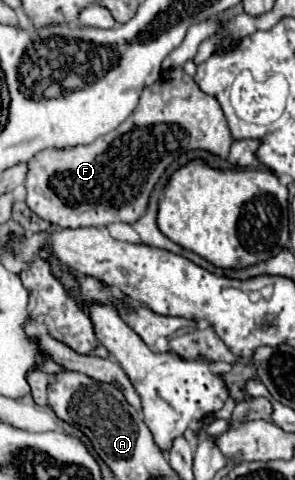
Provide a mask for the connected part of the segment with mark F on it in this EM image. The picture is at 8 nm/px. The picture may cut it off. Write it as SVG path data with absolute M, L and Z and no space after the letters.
M170 69L168 81L160 81L142 91L138 107L134 113L114 131L98 137L90 145L80 145L70 151L44 149L28 161L26 175L26 203L28 207L42 219L60 225L62 229L78 229L78 227L104 227L112 221L134 223L146 213L150 191L154 189L162 171L180 157L182 151L204 149L216 153L220 157L228 157L230 147L234 143L232 133L228 129L226 117L220 109L220 103L202 93L196 81L186 75L182 69Z

